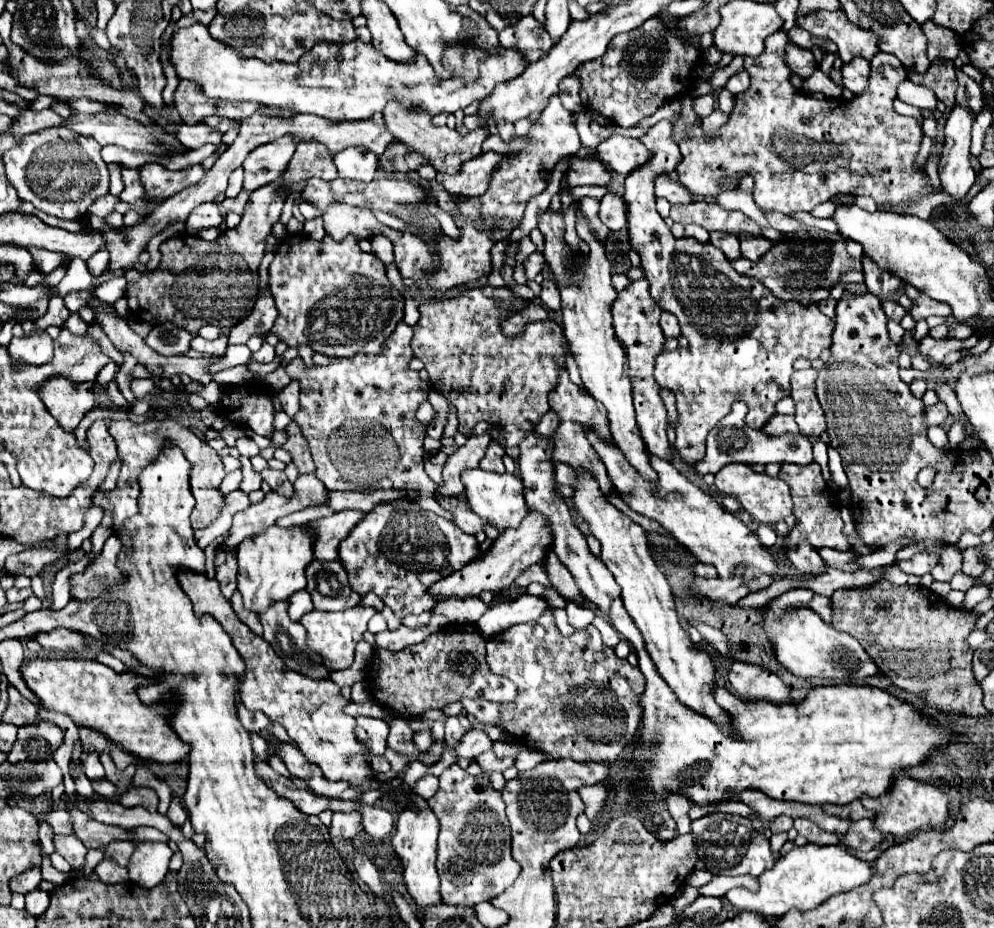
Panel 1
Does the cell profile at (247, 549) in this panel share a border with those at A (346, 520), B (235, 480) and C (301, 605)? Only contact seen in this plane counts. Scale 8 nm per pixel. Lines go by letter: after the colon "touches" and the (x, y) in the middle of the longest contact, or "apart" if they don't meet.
A: touches (313, 540)
B: apart
C: touches (294, 594)

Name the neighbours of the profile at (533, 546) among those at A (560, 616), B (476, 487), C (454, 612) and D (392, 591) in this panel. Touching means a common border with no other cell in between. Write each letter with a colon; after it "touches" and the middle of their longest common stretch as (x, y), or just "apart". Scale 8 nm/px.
A: apart
B: touches (516, 527)
C: touches (458, 599)
D: touches (446, 576)

